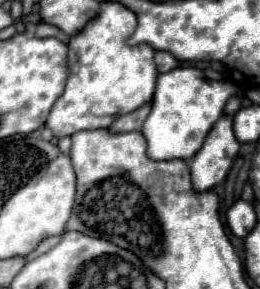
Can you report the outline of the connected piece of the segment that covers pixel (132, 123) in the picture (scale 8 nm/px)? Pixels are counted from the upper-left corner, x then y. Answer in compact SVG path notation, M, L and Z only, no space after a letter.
M146 103L146 105L142 105L140 109L136 109L136 111L132 111L132 113L128 113L128 115L122 115L122 117L118 117L110 127L108 127L108 131L112 131L112 133L126 133L126 131L140 131L142 129L142 123L144 123L144 119L148 117L148 111L150 111L150 103Z

